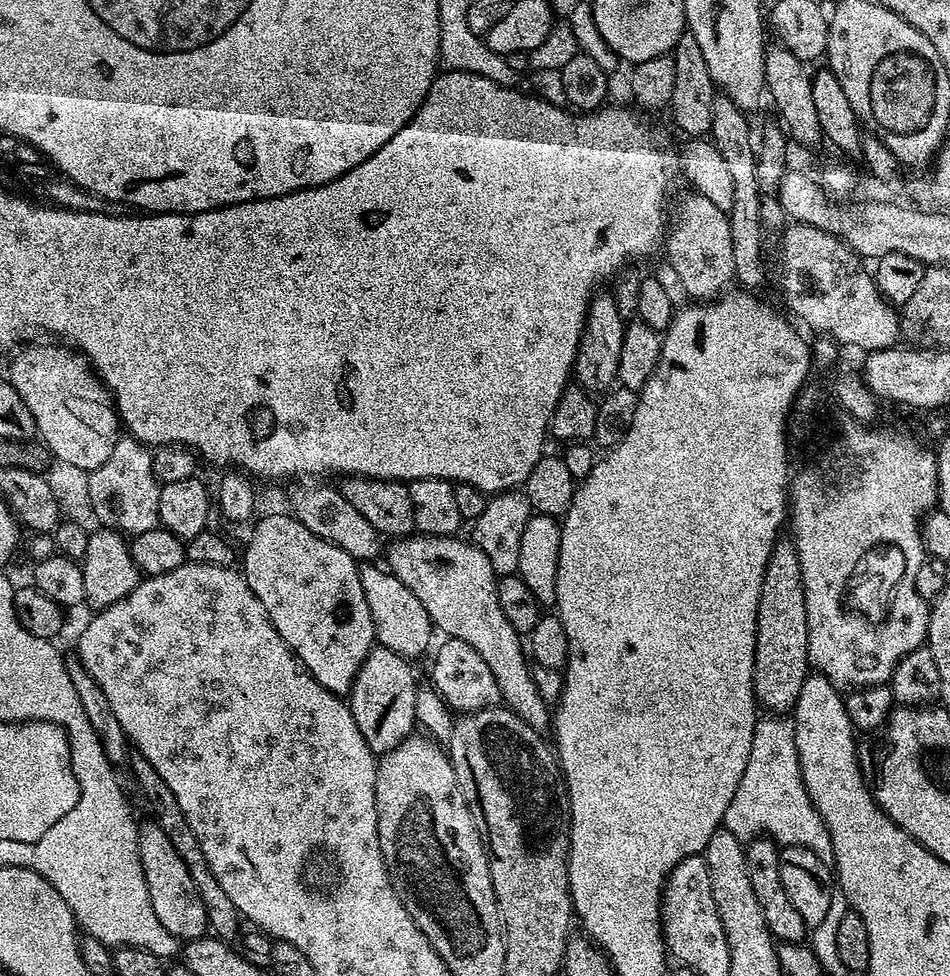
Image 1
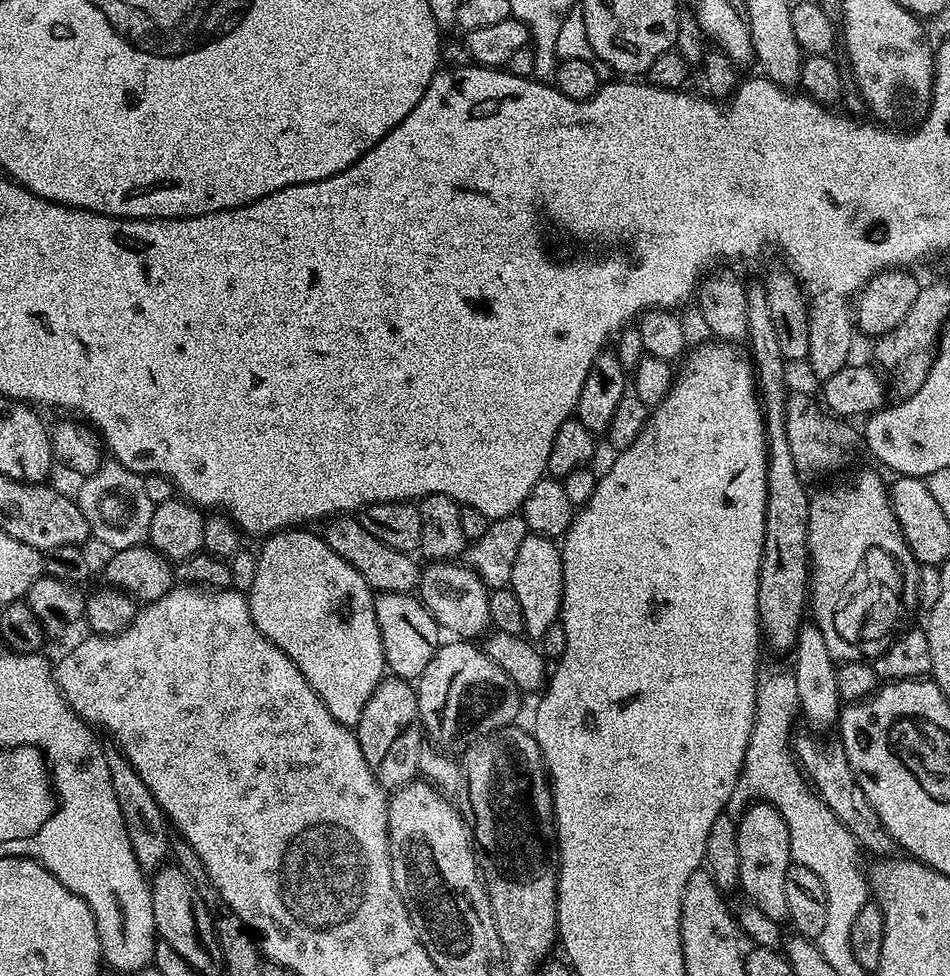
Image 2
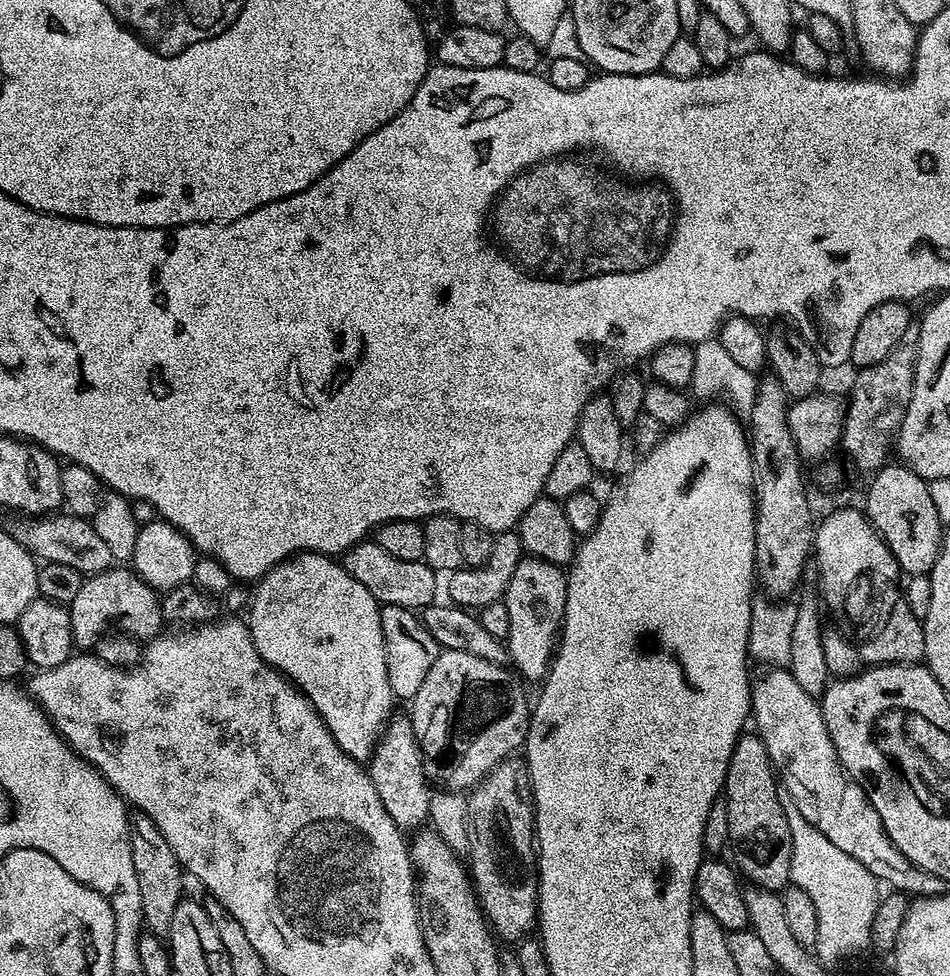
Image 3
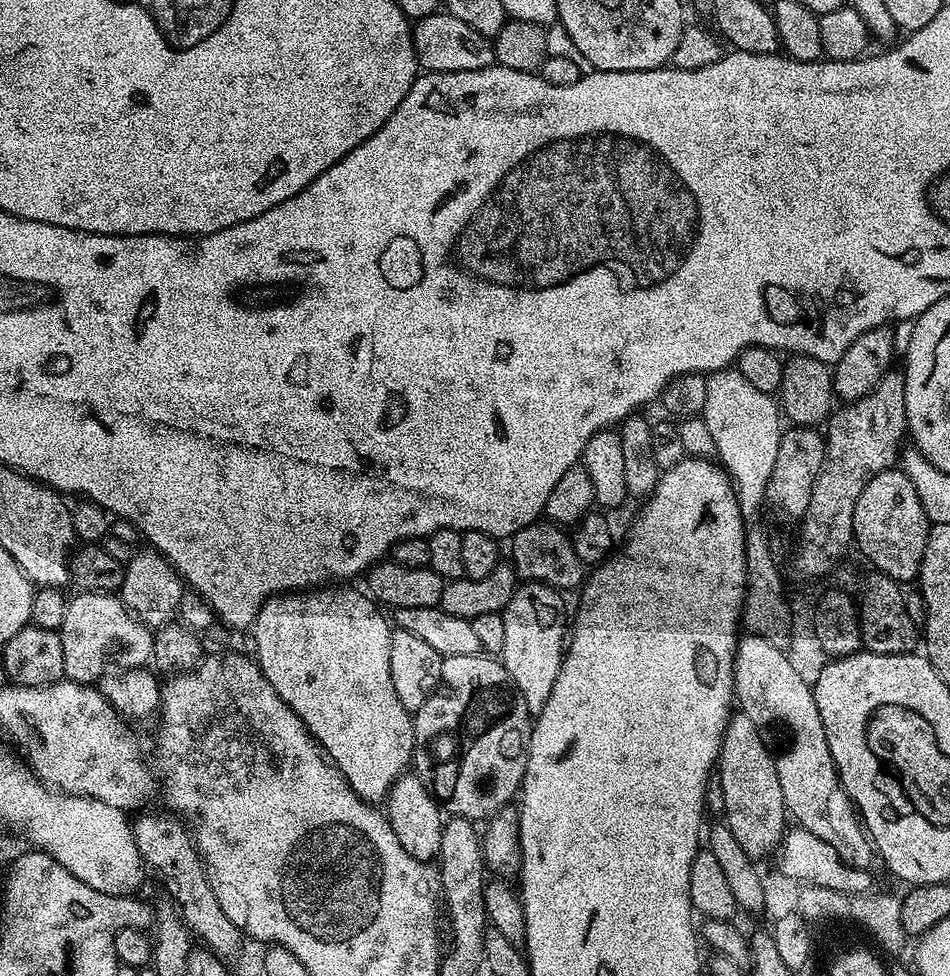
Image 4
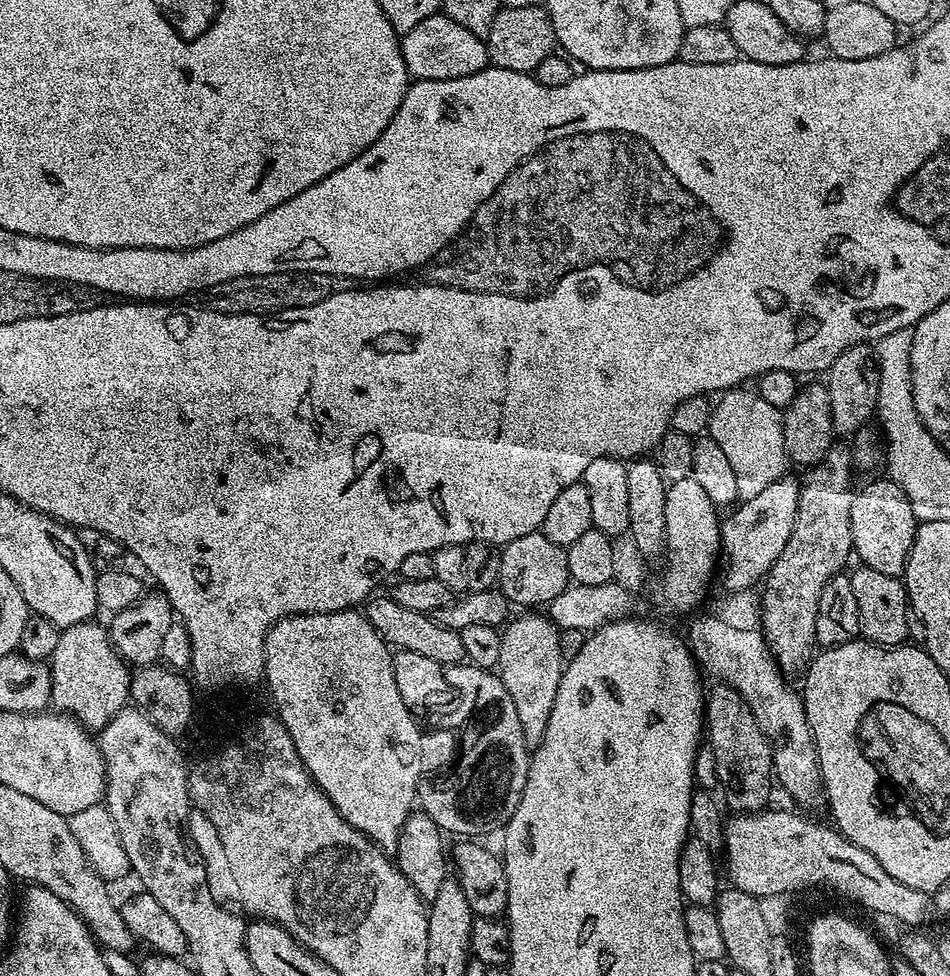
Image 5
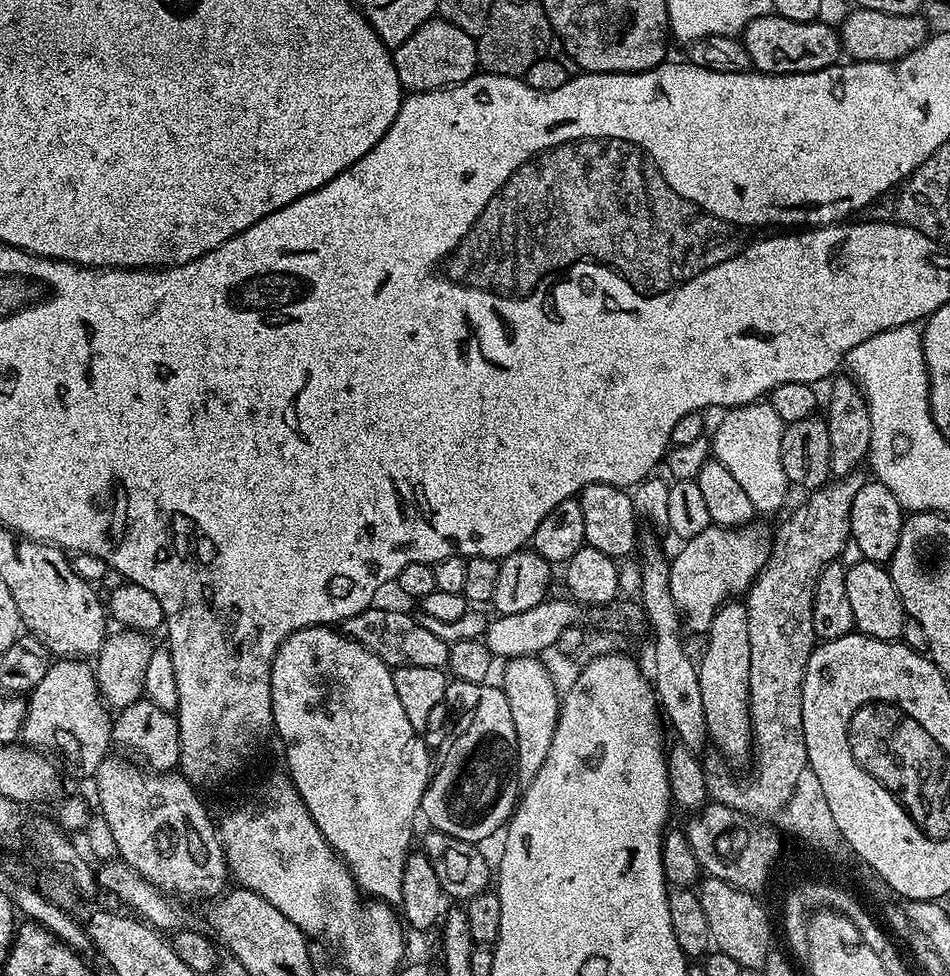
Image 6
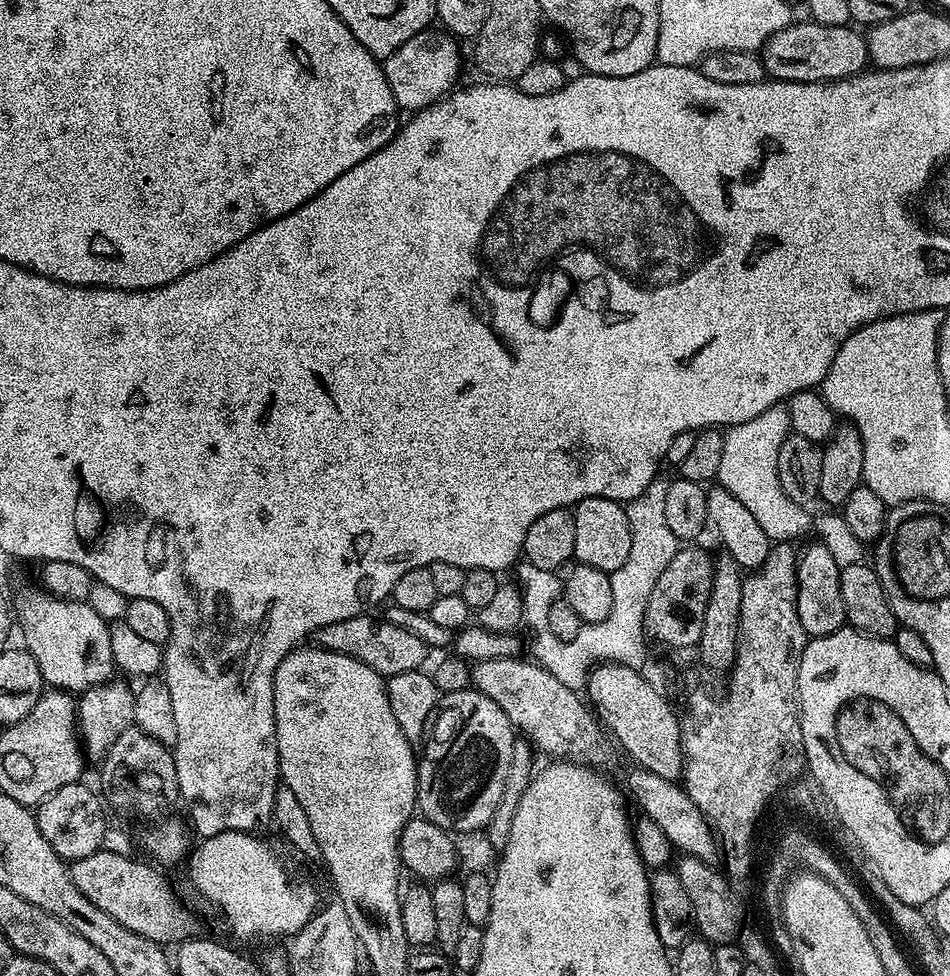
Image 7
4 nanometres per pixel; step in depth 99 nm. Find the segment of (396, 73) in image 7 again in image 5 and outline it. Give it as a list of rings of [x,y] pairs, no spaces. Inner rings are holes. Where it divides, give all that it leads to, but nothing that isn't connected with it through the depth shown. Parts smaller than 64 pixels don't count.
[[[443,14],[422,18],[414,30],[403,33],[400,49],[408,75],[413,81],[466,78],[470,74],[478,74],[490,64],[485,37],[470,34],[466,26],[458,26],[454,18]]]

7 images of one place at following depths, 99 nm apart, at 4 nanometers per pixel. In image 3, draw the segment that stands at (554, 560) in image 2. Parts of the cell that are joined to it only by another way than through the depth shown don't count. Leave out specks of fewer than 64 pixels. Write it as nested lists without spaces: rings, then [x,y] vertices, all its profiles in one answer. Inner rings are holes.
[[[529,555],[518,562],[510,586],[504,591],[503,603],[510,618],[506,639],[508,658],[521,677],[524,675],[528,680],[540,682],[547,676],[562,632],[567,589],[568,578],[561,565]]]

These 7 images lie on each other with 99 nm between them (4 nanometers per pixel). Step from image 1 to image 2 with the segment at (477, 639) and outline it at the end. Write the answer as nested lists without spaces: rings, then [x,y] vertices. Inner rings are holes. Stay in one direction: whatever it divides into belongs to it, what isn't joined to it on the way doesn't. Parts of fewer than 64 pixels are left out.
[[[432,562],[427,566],[429,568],[425,567],[420,573],[418,595],[430,610],[432,617],[436,619],[437,624],[445,633],[453,632],[451,635],[456,638],[483,637],[489,631],[492,623],[490,606],[488,605],[490,590],[480,581],[478,574],[460,562]]]

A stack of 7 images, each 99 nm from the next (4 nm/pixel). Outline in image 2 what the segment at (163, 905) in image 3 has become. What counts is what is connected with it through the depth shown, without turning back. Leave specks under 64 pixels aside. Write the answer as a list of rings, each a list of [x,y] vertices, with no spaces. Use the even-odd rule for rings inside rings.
[[[109,747],[105,751],[104,757],[106,758],[106,766],[110,770],[110,782],[114,786],[114,798],[118,798],[118,810],[122,810],[122,822],[126,826],[126,835],[130,837],[130,850],[134,850],[134,858],[145,874],[155,873],[156,869],[165,867],[170,856],[170,825],[168,818],[158,806],[154,794],[150,794],[150,790],[142,782],[142,778],[138,778],[138,772],[134,770],[134,766],[130,766],[128,759],[121,754],[119,747]]]

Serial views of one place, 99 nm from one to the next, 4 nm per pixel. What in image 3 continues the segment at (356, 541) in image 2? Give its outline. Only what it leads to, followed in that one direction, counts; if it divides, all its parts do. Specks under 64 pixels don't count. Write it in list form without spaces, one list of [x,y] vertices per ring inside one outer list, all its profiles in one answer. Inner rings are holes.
[[[365,542],[344,553],[342,563],[351,576],[358,578],[358,582],[362,582],[362,586],[366,586],[370,594],[374,594],[377,604],[381,606],[389,604],[423,610],[437,599],[438,574],[423,560],[406,562],[403,558],[394,558],[394,554],[386,554],[386,550],[382,550],[382,546],[374,542]]]

